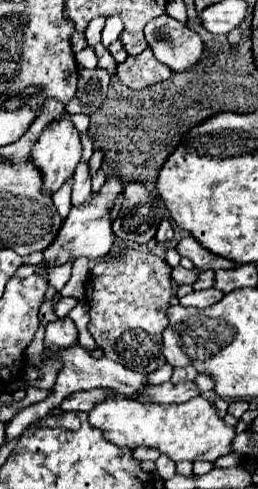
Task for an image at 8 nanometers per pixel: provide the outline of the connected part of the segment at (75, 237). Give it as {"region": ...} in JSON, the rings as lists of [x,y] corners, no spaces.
{"region":[[[110,175],[106,179],[106,183],[100,187],[100,191],[90,195],[90,203],[82,203],[82,207],[72,207],[70,215],[64,219],[64,225],[62,225],[58,237],[44,251],[46,261],[50,261],[52,267],[56,267],[56,265],[64,265],[70,257],[76,257],[76,259],[82,255],[90,257],[90,259],[106,257],[114,245],[114,233],[112,233],[112,225],[110,225],[110,209],[114,207],[114,201],[120,193],[122,193],[122,181],[114,179],[114,175]]]}

